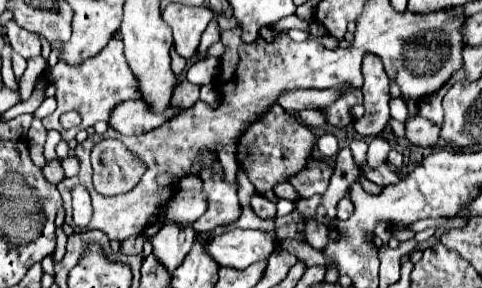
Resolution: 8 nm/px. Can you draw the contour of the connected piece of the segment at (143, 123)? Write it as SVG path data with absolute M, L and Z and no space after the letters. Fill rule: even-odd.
M129 100L117 104L109 112L109 126L123 136L139 136L161 126L161 122L173 118L173 114L179 114L173 106L165 110L165 114L153 114L141 100Z

